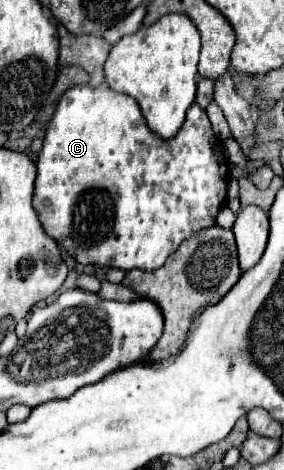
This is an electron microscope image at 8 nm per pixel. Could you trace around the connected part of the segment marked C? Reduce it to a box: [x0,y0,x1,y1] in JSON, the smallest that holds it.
[32,85,228,271]

